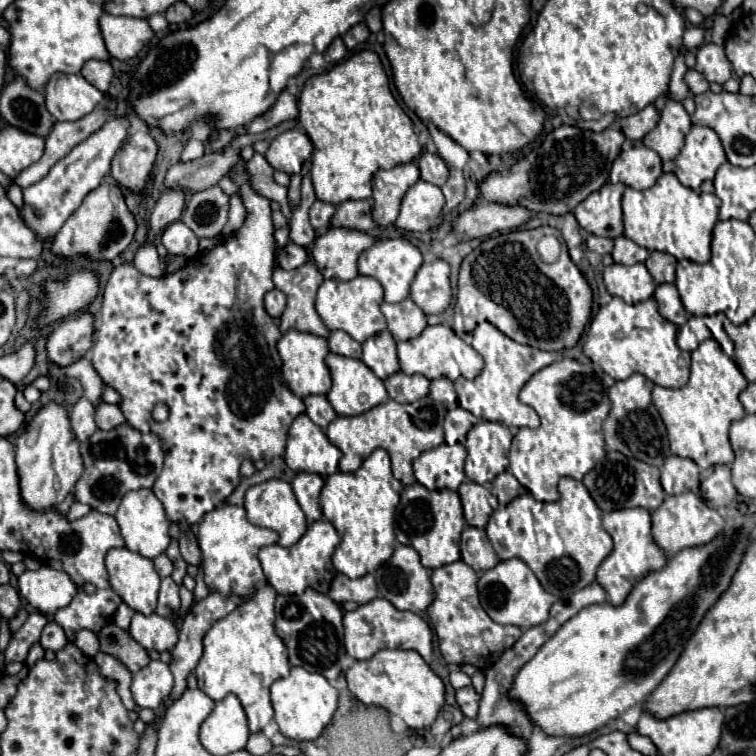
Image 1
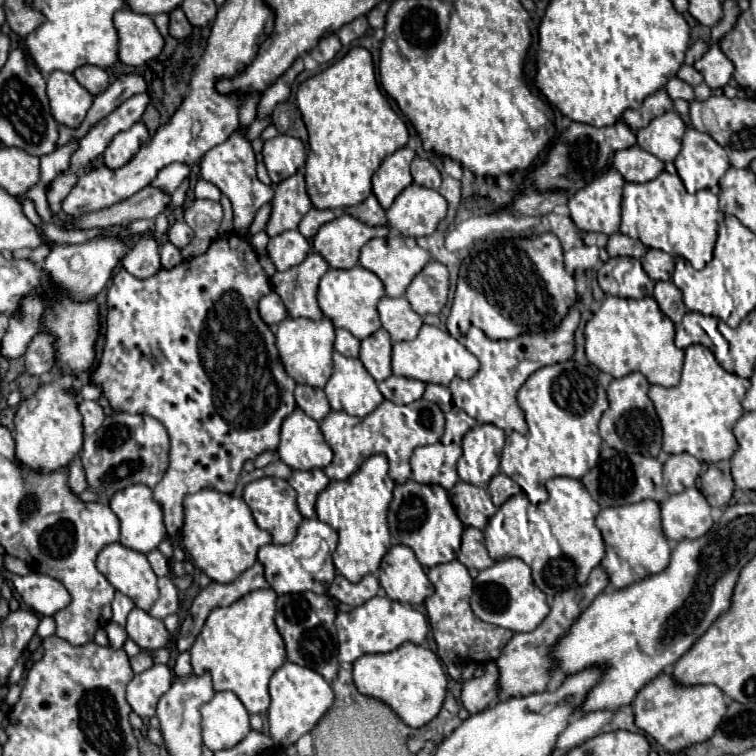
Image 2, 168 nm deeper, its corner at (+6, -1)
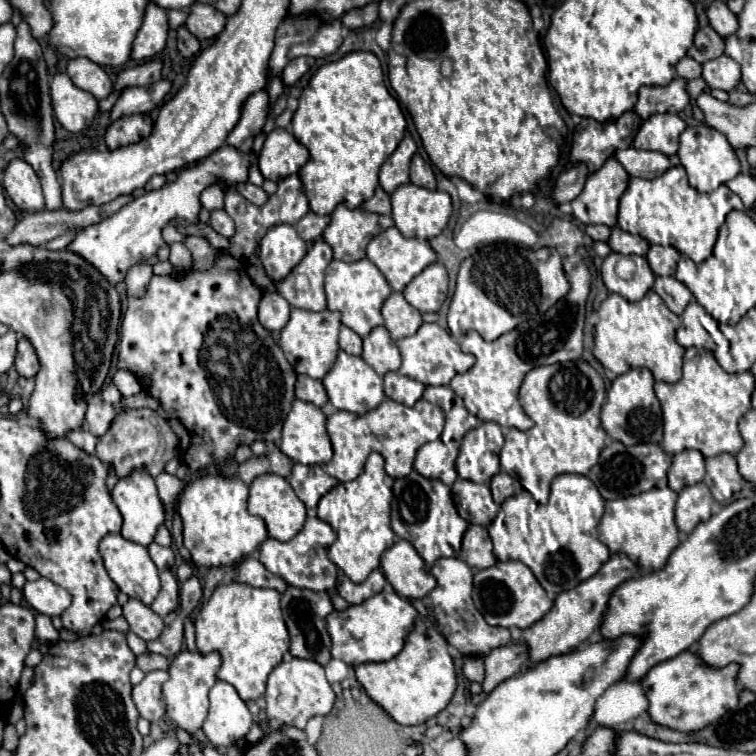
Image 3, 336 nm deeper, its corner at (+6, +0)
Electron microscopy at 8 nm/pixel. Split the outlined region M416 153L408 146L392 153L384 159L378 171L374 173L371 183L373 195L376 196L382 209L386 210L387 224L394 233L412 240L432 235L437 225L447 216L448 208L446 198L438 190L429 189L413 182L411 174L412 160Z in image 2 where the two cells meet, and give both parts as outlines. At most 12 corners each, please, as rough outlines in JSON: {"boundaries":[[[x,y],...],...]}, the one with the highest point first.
{"boundaries":[[[408,146],[386,157],[371,180],[382,209],[413,182],[416,153]],[[412,182],[386,210],[394,233],[432,235],[449,206],[438,190]]]}

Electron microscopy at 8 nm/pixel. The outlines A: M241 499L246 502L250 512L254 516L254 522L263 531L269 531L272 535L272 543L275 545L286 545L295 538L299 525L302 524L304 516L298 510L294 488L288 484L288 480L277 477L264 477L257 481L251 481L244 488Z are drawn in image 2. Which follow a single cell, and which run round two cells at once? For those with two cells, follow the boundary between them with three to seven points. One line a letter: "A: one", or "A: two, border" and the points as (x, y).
A: one

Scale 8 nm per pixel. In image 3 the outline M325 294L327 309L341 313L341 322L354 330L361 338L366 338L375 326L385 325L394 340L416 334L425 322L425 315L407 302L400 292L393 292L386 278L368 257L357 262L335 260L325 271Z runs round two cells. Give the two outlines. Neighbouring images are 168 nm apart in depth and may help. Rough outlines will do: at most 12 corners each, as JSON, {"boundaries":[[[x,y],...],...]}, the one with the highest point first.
{"boundaries":[[[333,259],[327,309],[363,339],[392,292],[368,260]],[[392,292],[381,309],[394,340],[416,334],[425,315]]]}

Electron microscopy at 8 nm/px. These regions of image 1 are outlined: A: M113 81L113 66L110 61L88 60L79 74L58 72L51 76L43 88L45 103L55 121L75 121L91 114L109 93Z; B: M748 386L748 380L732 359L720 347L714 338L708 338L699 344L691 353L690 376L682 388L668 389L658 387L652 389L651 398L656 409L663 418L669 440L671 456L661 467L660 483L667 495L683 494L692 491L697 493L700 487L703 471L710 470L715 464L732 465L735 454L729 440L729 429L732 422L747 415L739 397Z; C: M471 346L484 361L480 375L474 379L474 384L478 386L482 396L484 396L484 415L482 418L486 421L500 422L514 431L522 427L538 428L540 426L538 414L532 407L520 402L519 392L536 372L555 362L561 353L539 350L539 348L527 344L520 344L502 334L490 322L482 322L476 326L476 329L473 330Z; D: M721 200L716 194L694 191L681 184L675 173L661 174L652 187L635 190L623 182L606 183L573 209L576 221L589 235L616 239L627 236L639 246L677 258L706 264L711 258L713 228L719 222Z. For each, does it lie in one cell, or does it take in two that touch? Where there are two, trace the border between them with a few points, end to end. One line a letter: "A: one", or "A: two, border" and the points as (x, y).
A: two, border (81, 73), (87, 81), (106, 95)
B: two, border (671, 455), (676, 454), (689, 457), (703, 470)
C: one
D: two, border (626, 186), (620, 204), (623, 234)

